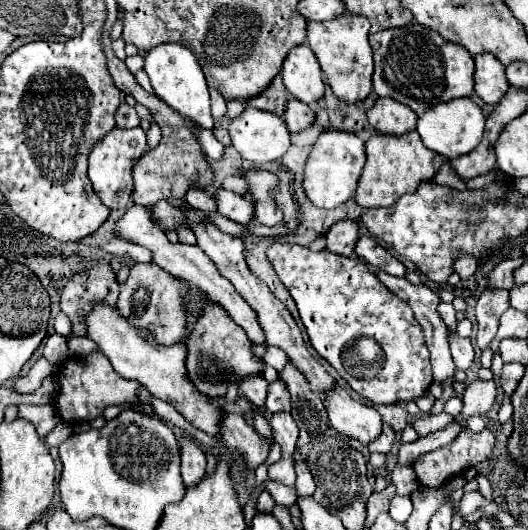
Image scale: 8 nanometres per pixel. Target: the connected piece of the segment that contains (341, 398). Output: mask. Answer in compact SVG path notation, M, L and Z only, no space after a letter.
M339 386L327 392L325 402L327 402L327 412L329 412L329 424L341 436L357 440L363 446L369 446L369 442L379 438L383 430L383 418L375 408L365 406L363 402L355 402Z

